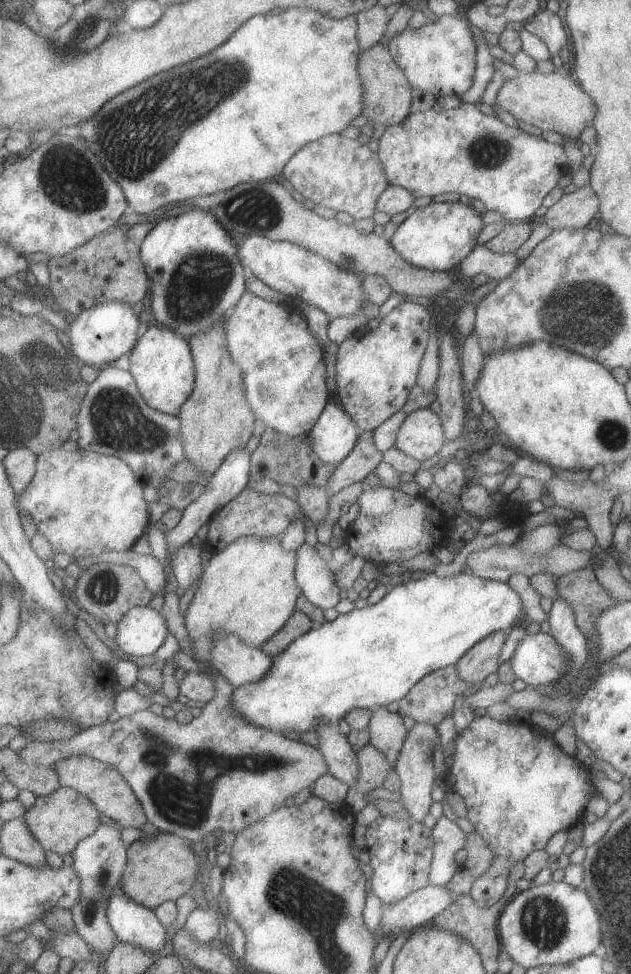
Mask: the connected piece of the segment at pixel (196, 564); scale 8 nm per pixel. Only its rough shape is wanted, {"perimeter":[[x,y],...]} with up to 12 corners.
{"perimeter":[[184,544],[172,568],[184,592],[203,576],[202,548]]}

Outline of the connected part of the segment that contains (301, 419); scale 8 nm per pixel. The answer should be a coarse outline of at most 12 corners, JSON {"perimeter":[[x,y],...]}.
{"perimeter":[[245,292],[228,353],[253,416],[309,432],[331,395],[293,300]]}

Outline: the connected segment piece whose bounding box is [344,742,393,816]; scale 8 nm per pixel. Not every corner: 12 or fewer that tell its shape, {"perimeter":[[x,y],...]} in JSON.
{"perimeter":[[370,742],[356,754],[357,780],[345,804],[354,816],[382,786],[390,762]]}

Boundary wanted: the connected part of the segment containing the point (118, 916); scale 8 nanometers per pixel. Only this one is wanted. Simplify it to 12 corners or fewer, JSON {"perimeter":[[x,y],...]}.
{"perimeter":[[124,891],[108,902],[108,919],[121,942],[160,951],[168,942],[157,913]]}

